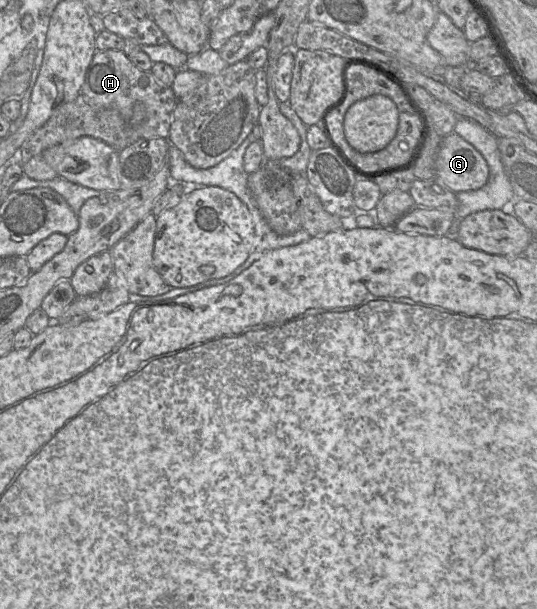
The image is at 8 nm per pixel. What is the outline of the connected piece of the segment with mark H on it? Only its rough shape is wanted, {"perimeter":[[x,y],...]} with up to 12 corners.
{"perimeter":[[96,51],[81,94],[118,110],[129,144],[168,139],[173,89],[138,69],[123,51]]}

